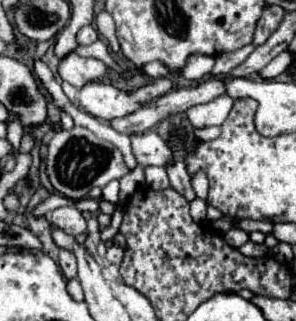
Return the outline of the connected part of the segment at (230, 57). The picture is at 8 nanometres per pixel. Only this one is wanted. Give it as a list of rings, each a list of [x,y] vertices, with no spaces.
[[[248,44],[246,48],[238,48],[234,52],[224,52],[224,54],[218,54],[216,56],[216,64],[212,68],[212,74],[218,76],[218,74],[228,74],[232,68],[236,68],[238,64],[242,64],[250,52],[254,50],[254,44]]]

